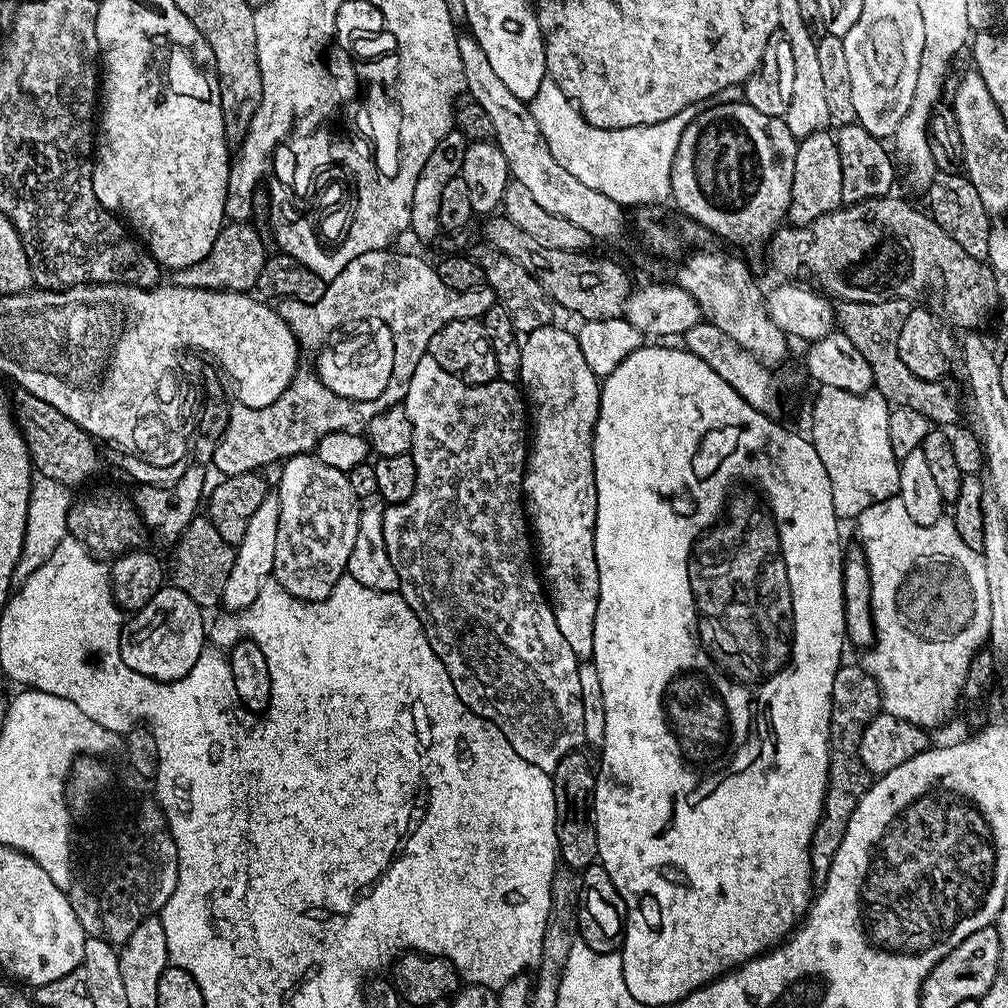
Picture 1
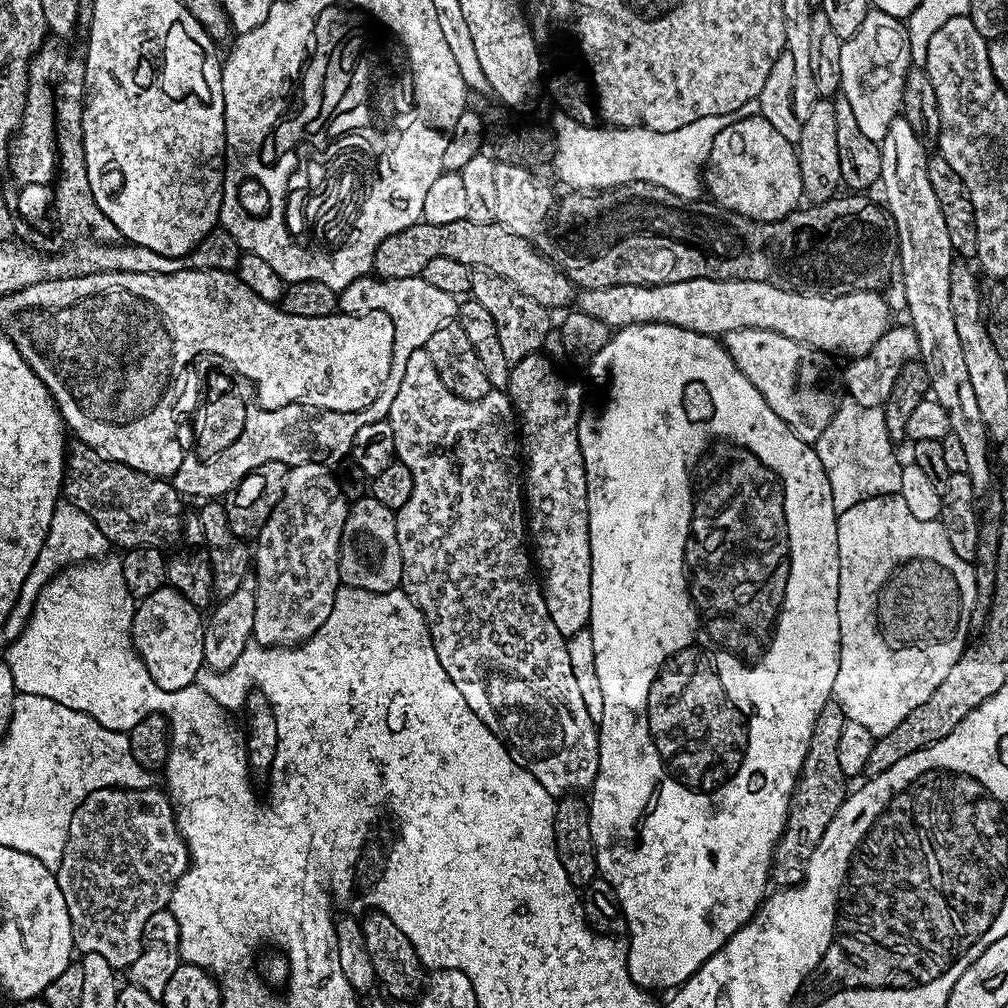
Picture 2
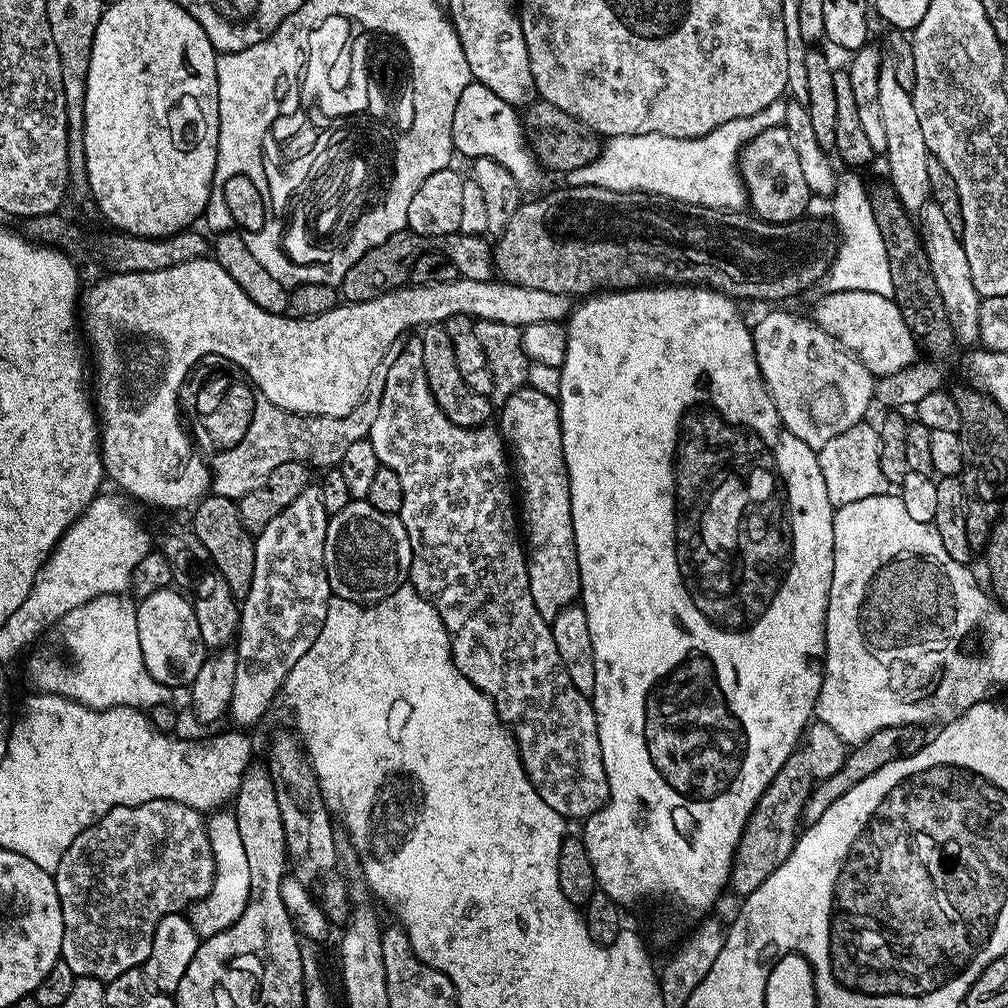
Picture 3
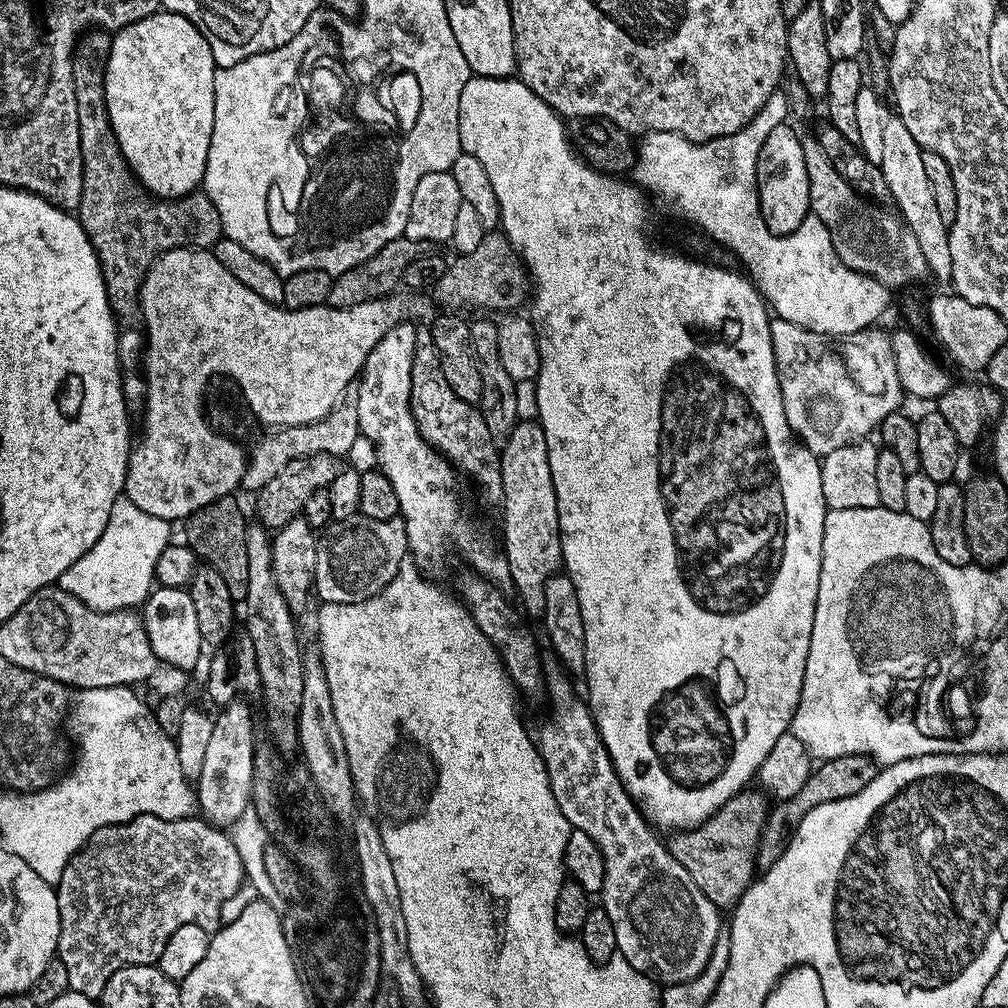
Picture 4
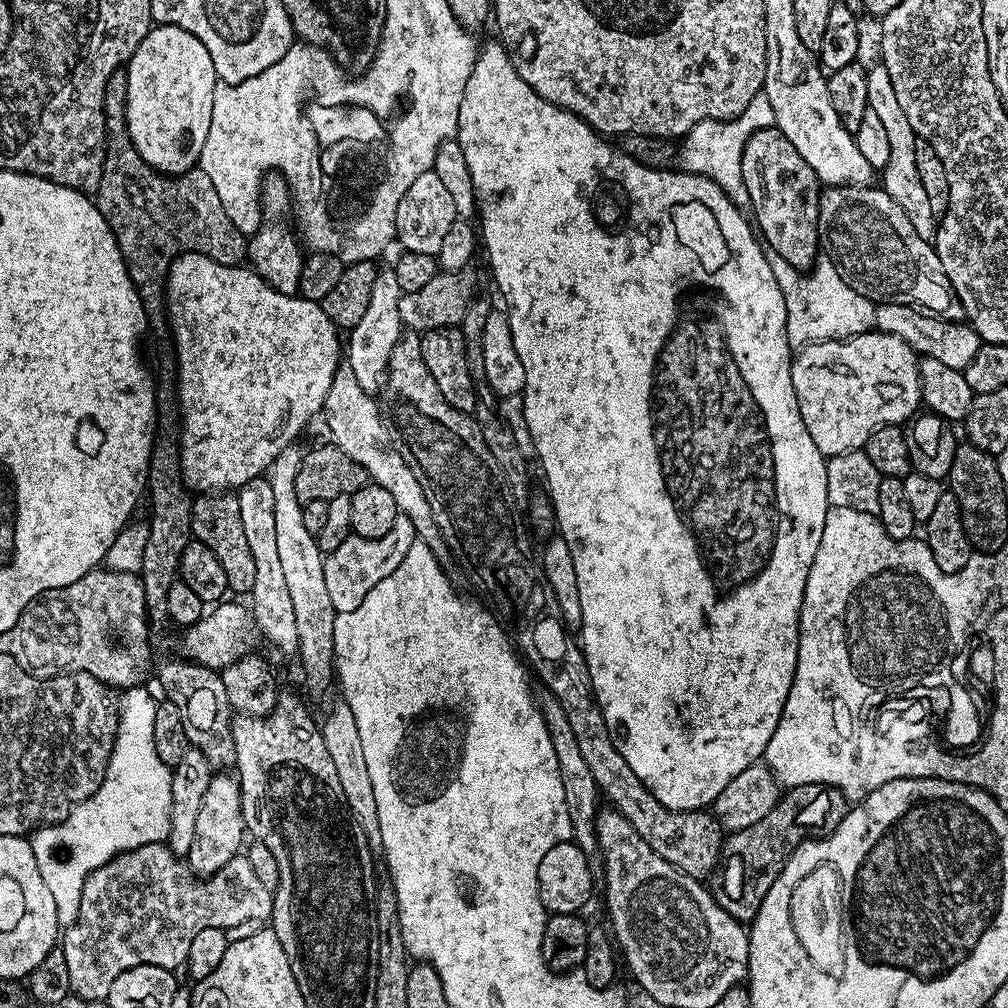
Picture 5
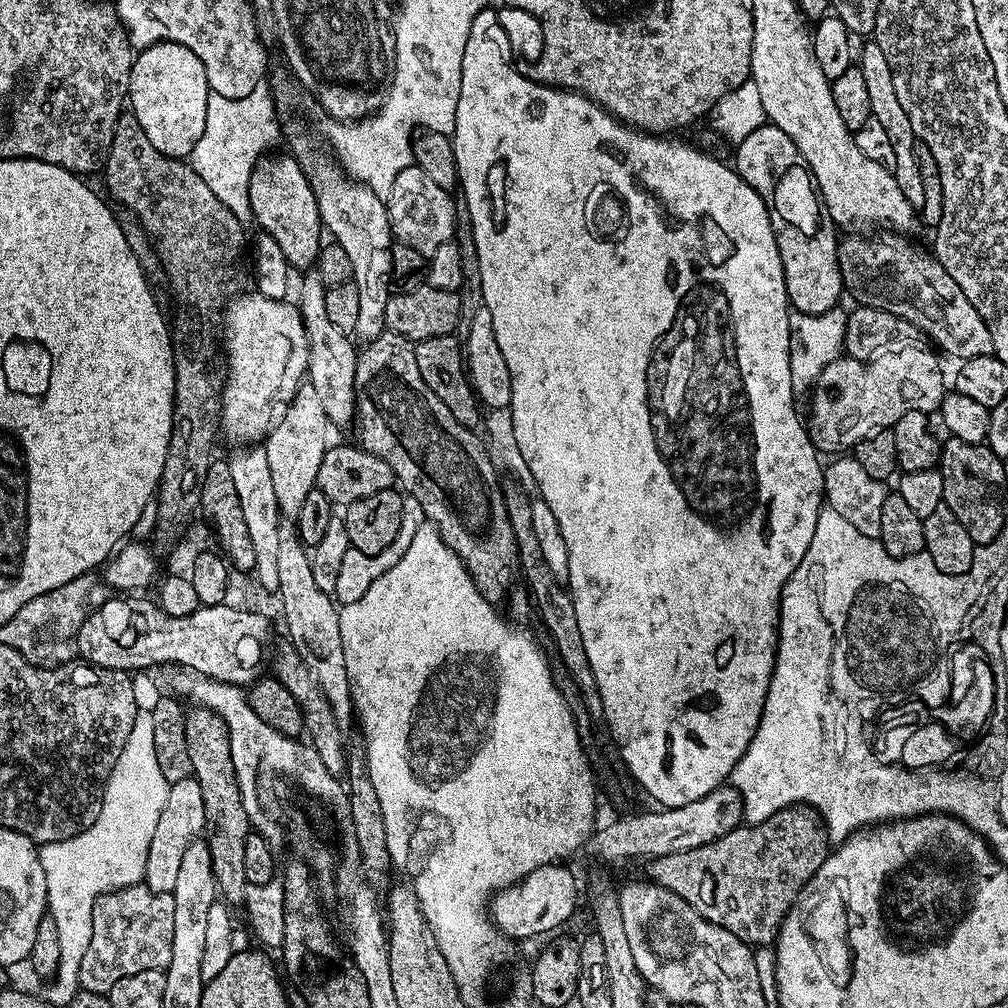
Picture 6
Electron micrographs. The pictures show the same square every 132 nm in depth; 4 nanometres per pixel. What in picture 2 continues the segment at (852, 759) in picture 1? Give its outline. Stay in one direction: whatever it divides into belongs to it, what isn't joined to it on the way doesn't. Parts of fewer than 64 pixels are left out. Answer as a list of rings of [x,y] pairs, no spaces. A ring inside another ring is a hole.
[[[834,702],[827,704],[814,722],[814,734],[810,738],[800,779],[792,792],[792,805],[788,807],[788,821],[772,856],[770,880],[773,885],[792,886],[804,879],[810,858],[818,842],[822,842],[822,834],[826,834],[826,826],[830,826],[842,802],[850,794],[849,781],[842,766],[838,766],[838,738],[842,738],[845,723],[844,713]]]

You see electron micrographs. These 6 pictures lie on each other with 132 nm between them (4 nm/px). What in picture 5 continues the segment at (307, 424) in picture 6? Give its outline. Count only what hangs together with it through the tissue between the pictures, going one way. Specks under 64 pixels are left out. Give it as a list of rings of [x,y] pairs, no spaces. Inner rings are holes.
[[[289,446],[274,458],[268,467],[266,478],[270,482],[270,490],[274,490],[274,530],[278,545],[278,555],[282,570],[286,577],[286,587],[294,605],[294,619],[298,622],[298,661],[300,668],[308,675],[308,684],[312,688],[324,688],[334,680],[334,622],[337,612],[334,602],[330,602],[330,594],[326,590],[324,577],[325,553],[320,551],[317,536],[306,530],[302,519],[304,505],[300,503],[296,493],[298,470],[304,461],[304,452]]]

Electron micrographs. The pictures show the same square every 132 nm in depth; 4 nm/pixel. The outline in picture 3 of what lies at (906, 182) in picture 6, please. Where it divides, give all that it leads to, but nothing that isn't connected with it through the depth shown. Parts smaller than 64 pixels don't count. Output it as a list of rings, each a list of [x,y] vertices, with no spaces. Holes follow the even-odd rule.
[[[927,203],[918,213],[919,233],[923,237],[925,252],[934,274],[935,285],[942,296],[946,315],[953,327],[955,339],[962,345],[975,345],[980,339],[980,301],[982,297],[974,290],[974,278],[970,278],[970,261],[966,258],[964,241],[958,230],[946,222],[946,214],[937,204]]]

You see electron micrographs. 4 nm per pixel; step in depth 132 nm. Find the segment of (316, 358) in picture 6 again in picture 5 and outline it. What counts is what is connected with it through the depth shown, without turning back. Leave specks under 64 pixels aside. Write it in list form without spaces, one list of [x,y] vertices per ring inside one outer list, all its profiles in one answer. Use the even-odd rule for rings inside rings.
[[[347,362],[341,363],[340,369],[334,374],[334,382],[330,382],[330,394],[326,394],[324,399],[322,420],[328,423],[331,443],[340,448],[342,454],[350,454],[350,458],[354,458],[354,462],[366,470],[371,483],[382,486],[382,490],[394,497],[401,513],[410,518],[417,537],[430,546],[434,558],[445,570],[451,569],[454,557],[438,530],[438,522],[434,522],[434,510],[430,510],[430,502],[426,502],[426,490],[422,490],[422,482],[414,478],[414,470],[410,470],[410,466],[406,466],[406,458],[398,454],[373,393],[358,386],[358,378],[354,378],[354,370]]]

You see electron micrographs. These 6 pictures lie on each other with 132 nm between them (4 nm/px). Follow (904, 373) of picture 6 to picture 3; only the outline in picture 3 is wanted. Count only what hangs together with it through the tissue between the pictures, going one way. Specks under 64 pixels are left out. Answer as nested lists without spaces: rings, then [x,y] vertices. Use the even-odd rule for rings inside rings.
[[[768,312],[757,324],[751,325],[754,354],[758,358],[758,370],[768,388],[770,398],[782,418],[782,422],[794,434],[802,438],[806,446],[823,450],[830,438],[846,434],[855,424],[861,423],[872,404],[872,395],[878,392],[878,380],[855,354],[838,344],[833,336],[822,331],[811,319],[803,320],[792,312]]]

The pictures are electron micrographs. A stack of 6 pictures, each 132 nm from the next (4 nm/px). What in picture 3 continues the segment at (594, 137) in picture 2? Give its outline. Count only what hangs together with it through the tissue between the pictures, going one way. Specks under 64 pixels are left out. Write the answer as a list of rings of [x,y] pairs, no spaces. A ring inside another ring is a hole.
[[[781,98],[770,102],[770,106],[766,106],[766,110],[758,110],[758,114],[754,114],[750,118],[738,118],[734,122],[726,122],[722,126],[718,126],[714,130],[710,130],[710,134],[699,136],[698,138],[670,138],[666,134],[634,134],[633,136],[614,136],[611,137],[601,147],[600,157],[594,162],[590,162],[586,166],[582,166],[578,170],[567,173],[566,180],[571,187],[577,188],[578,186],[598,186],[606,190],[614,190],[615,192],[646,192],[653,196],[659,196],[666,200],[680,200],[683,204],[697,204],[698,206],[706,206],[707,208],[726,208],[729,212],[739,212],[748,204],[748,191],[744,189],[744,179],[740,177],[740,151],[744,148],[745,144],[758,135],[762,130],[770,130],[771,128],[781,127],[784,115],[786,114],[786,106],[788,100]]]

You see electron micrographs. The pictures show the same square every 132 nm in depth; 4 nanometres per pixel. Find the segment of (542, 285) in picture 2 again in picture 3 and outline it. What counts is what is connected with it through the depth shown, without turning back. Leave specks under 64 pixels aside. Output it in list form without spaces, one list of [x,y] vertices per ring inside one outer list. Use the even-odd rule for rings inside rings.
[[[407,230],[395,232],[390,234],[390,238],[386,238],[386,242],[366,250],[366,254],[362,254],[362,258],[358,258],[358,262],[354,262],[350,270],[346,270],[346,278],[342,278],[338,288],[347,303],[357,304],[373,300],[382,294],[405,287],[412,275],[414,262],[418,262],[418,258],[422,258],[424,252],[433,250],[445,252],[454,262],[457,273],[463,279],[491,280],[494,276],[493,245],[487,244],[486,241],[484,236],[471,236],[465,232],[460,232],[451,239],[446,236],[423,236]]]

